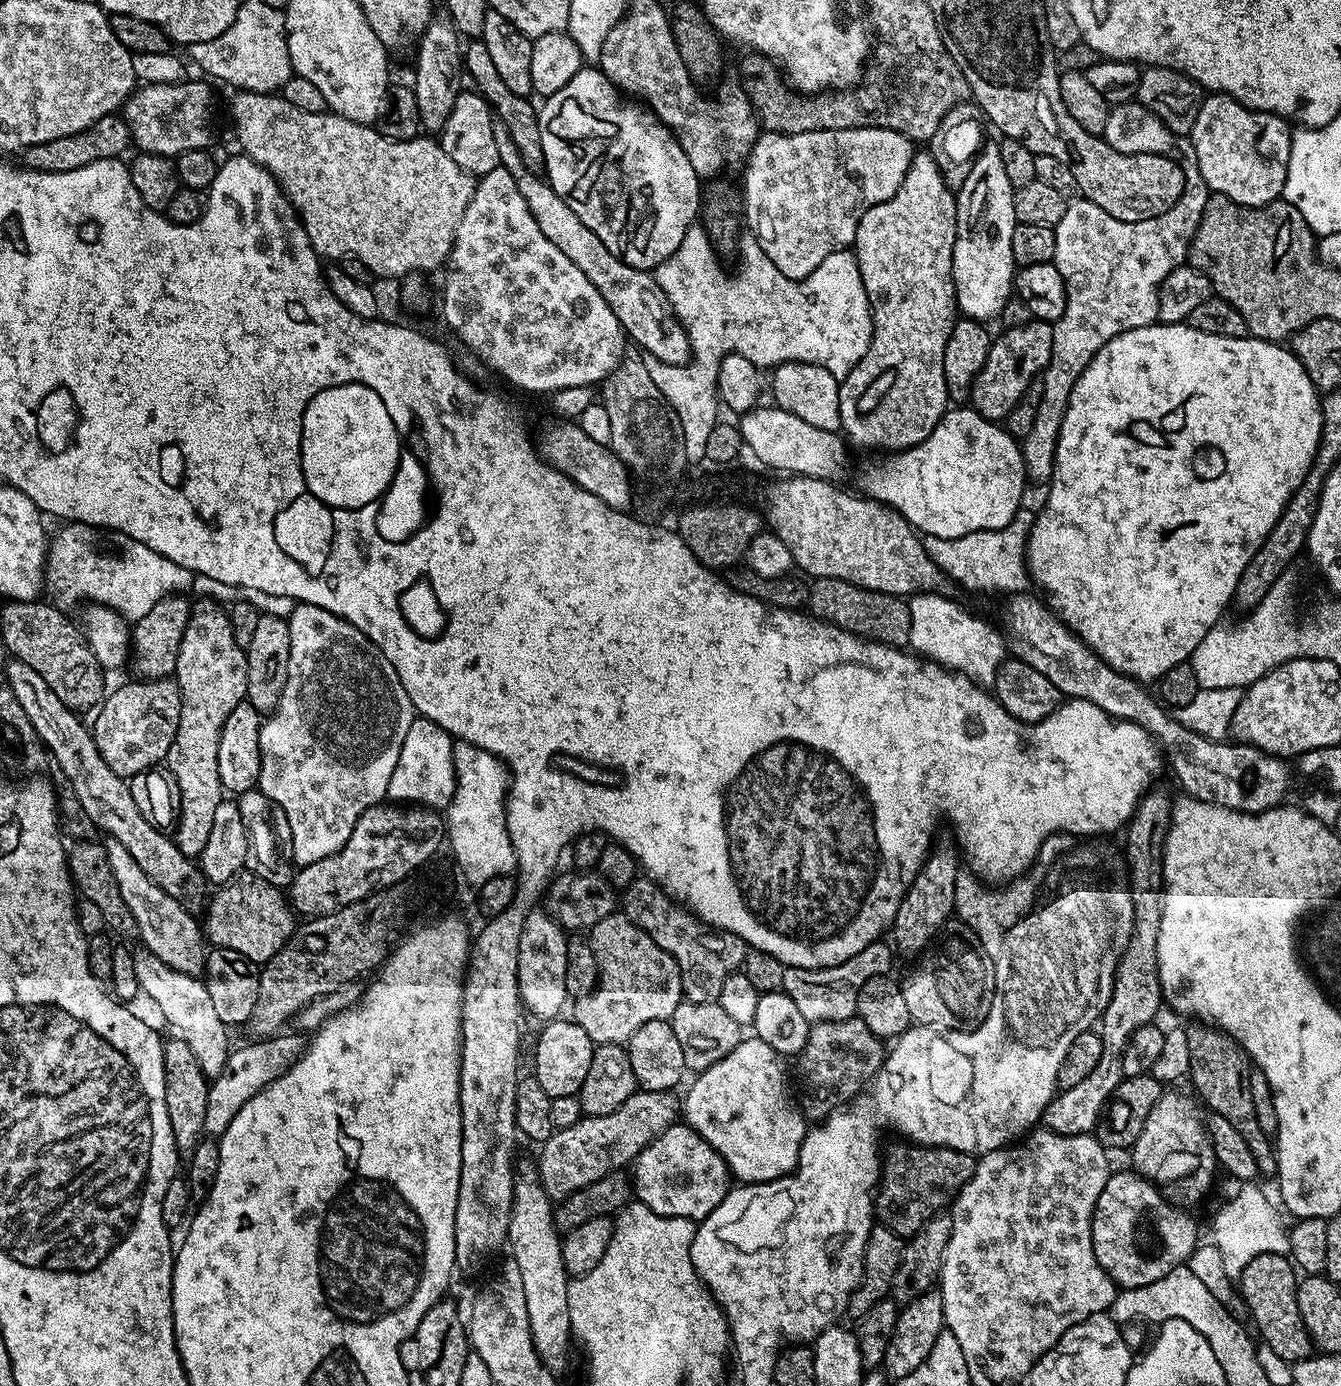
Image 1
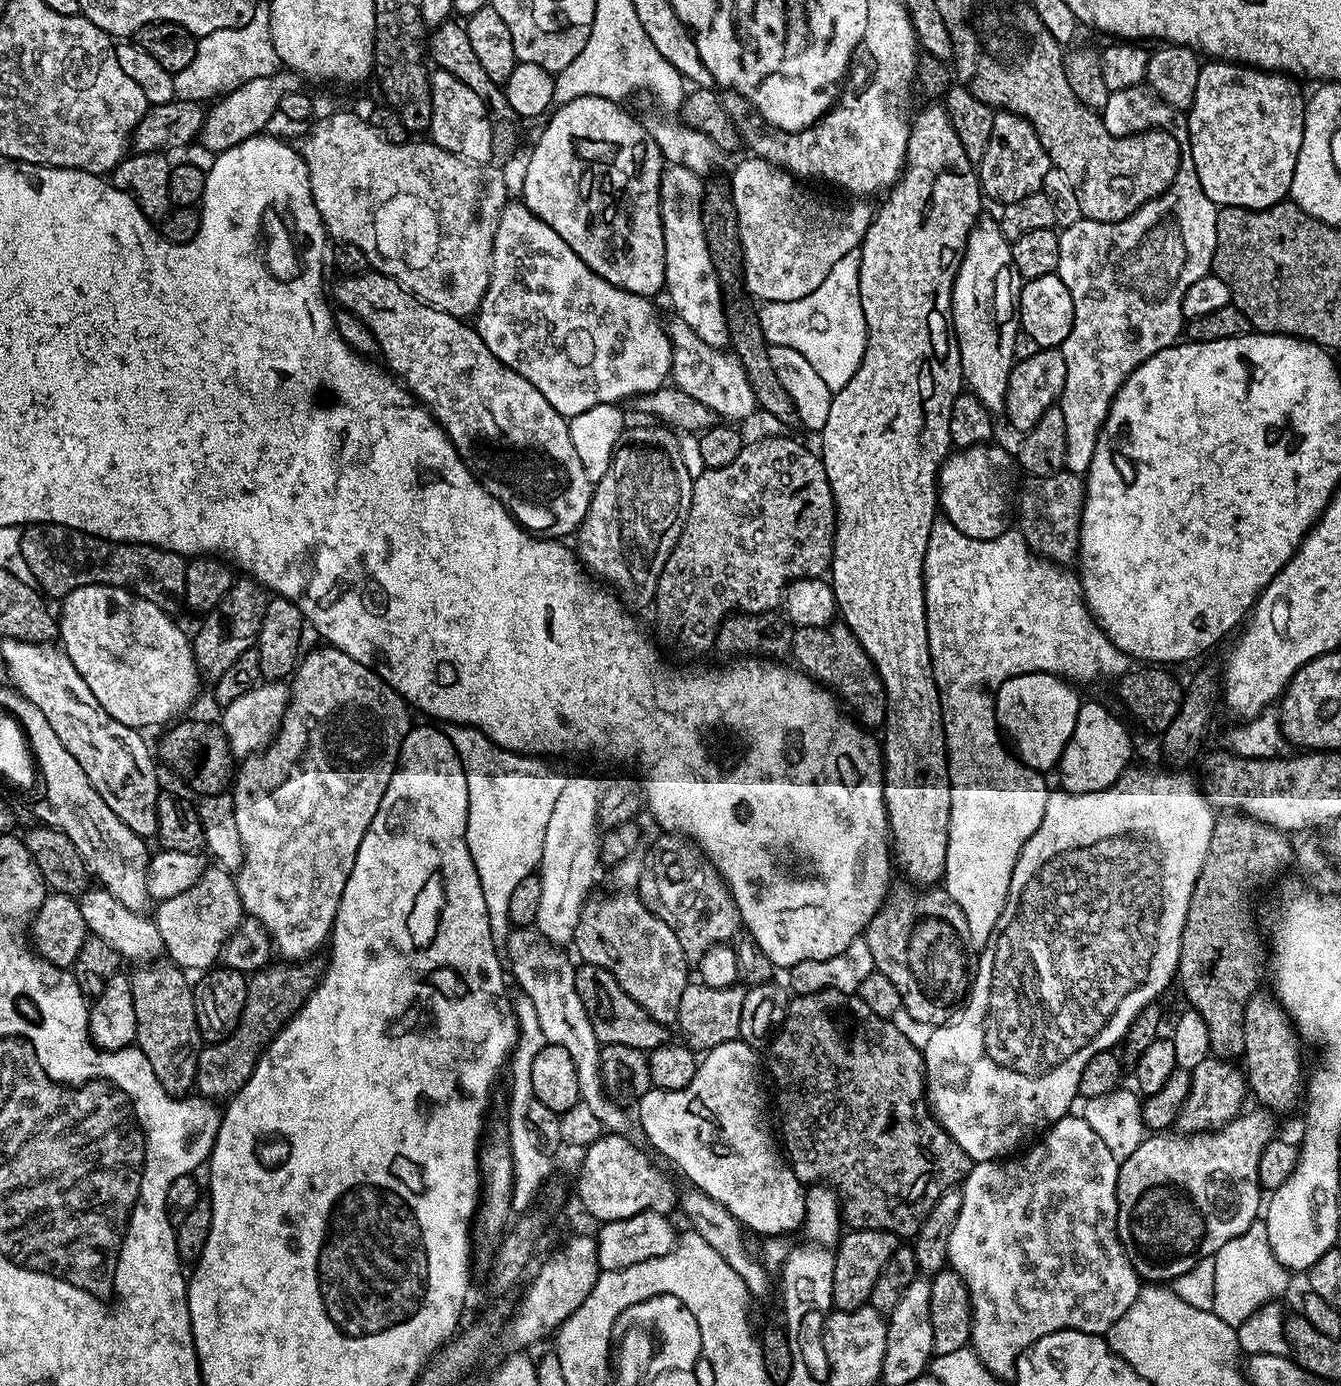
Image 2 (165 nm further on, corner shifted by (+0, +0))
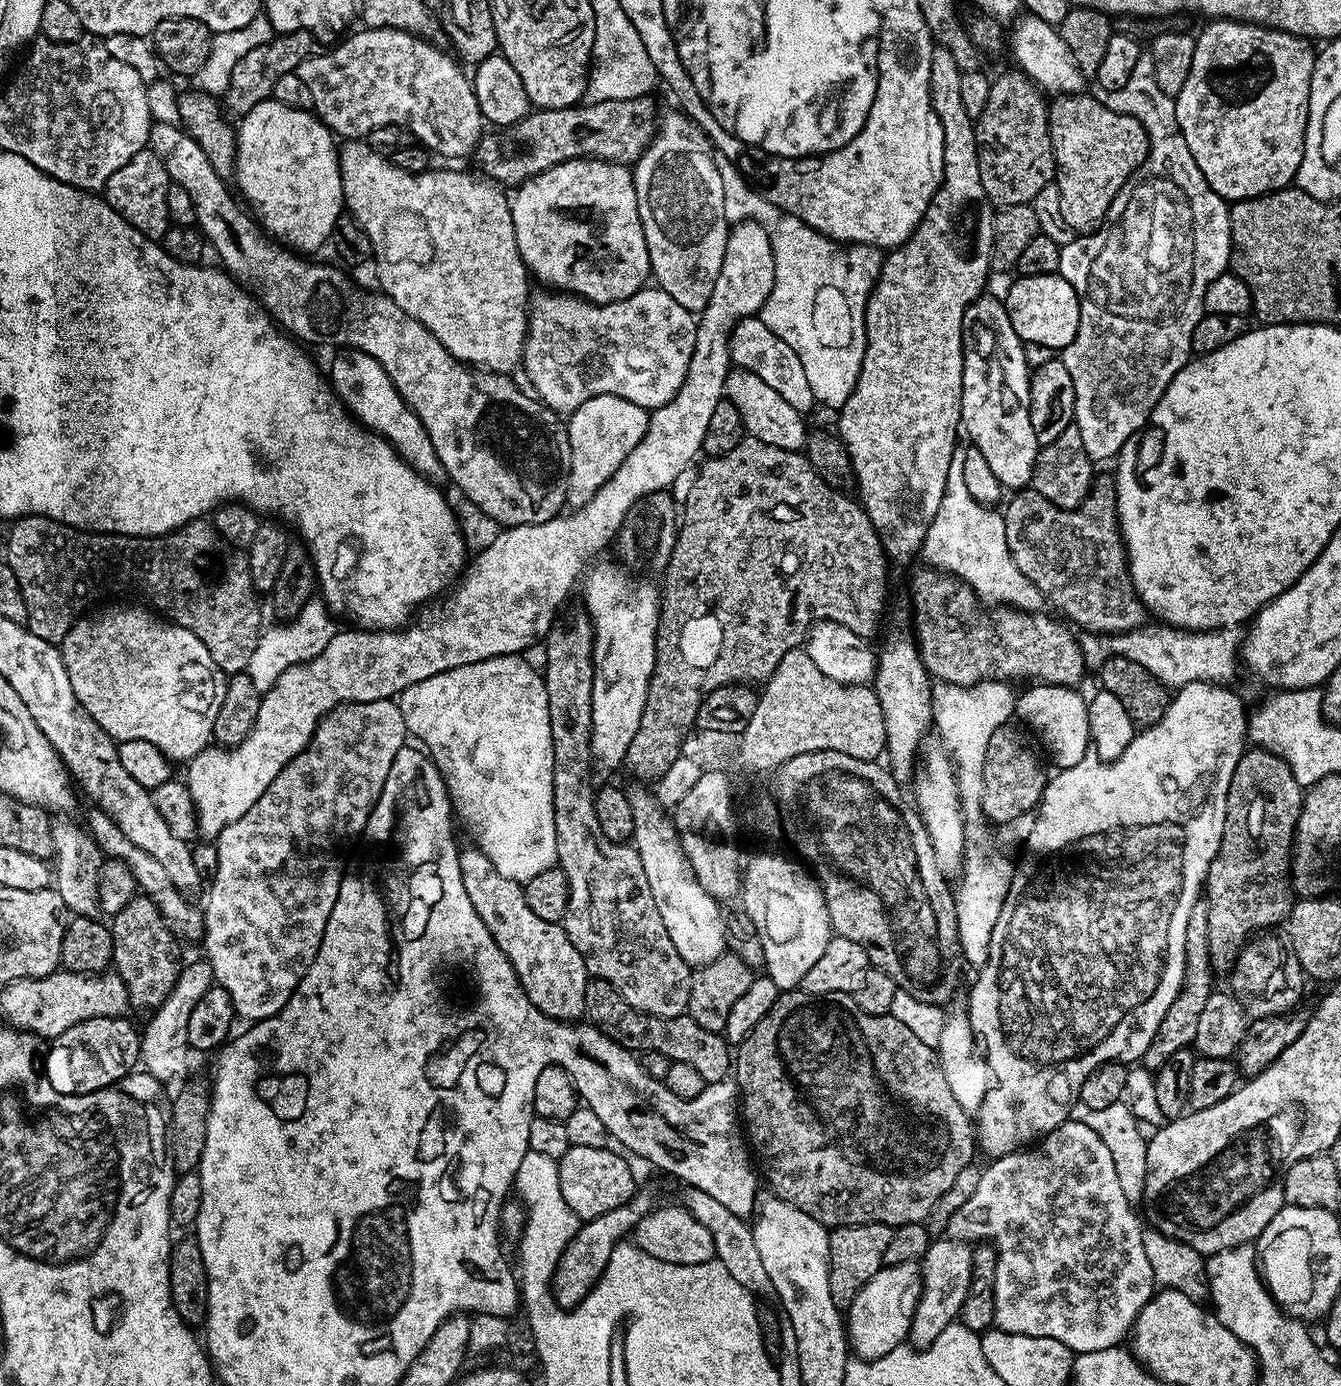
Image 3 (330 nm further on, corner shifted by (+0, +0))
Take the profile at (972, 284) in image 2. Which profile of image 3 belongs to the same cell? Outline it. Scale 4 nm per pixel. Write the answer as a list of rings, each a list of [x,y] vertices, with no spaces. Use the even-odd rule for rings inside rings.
[[[982,294],[972,303],[966,310],[964,315],[964,369],[962,370],[962,402],[960,403],[960,423],[962,425],[963,435],[968,435],[970,444],[977,447],[986,458],[987,465],[993,471],[994,477],[1003,485],[1005,489],[1023,490],[1032,483],[1032,471],[1034,470],[1034,462],[1036,461],[1036,454],[1040,451],[1041,445],[1034,438],[1034,426],[1030,426],[1030,364],[1028,368],[1028,360],[1024,357],[1026,351],[1025,345],[1018,338],[1018,334],[1014,330],[1014,326],[1010,326],[1010,318],[1008,311],[1004,305],[1003,299],[998,295],[988,296],[989,294]]]

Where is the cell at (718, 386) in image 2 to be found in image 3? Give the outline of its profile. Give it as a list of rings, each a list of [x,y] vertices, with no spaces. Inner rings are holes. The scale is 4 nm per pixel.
[[[733,367],[724,383],[724,395],[737,408],[744,423],[745,433],[749,437],[791,452],[801,451],[805,447],[805,417],[798,410],[794,410],[794,406],[790,406],[790,402],[786,402],[786,398],[778,394],[778,390],[766,386],[766,382],[758,378],[758,374],[748,372],[744,368]]]

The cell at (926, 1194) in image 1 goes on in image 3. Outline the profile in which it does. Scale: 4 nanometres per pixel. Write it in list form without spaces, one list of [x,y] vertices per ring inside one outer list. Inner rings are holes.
[[[803,990],[781,991],[770,1014],[766,1014],[766,1018],[762,1018],[762,1022],[758,1022],[758,1026],[754,1026],[754,1030],[750,1030],[748,1037],[735,1049],[734,1083],[742,1105],[742,1124],[758,1157],[763,1179],[765,1176],[772,1187],[769,1189],[790,1206],[802,1210],[802,1214],[810,1214],[814,1222],[823,1224],[829,1230],[855,1224],[889,1224],[893,1230],[900,1230],[903,1224],[927,1221],[938,1198],[950,1190],[951,1184],[958,1179],[958,1173],[967,1164],[973,1163],[975,1156],[972,1155],[978,1152],[973,1117],[954,1098],[943,1074],[937,1049],[922,1042],[914,1030],[898,1018],[868,1014],[848,998],[821,998]]]

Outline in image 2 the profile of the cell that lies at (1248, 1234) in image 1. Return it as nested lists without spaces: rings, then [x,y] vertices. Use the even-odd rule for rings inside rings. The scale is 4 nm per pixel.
[[[1262,1220],[1252,1223],[1250,1230],[1231,1239],[1226,1246],[1216,1252],[1212,1258],[1213,1276],[1213,1308],[1215,1316],[1221,1318],[1235,1328],[1249,1318],[1266,1303],[1279,1299],[1288,1288],[1291,1273],[1274,1258],[1270,1250],[1269,1235]]]

